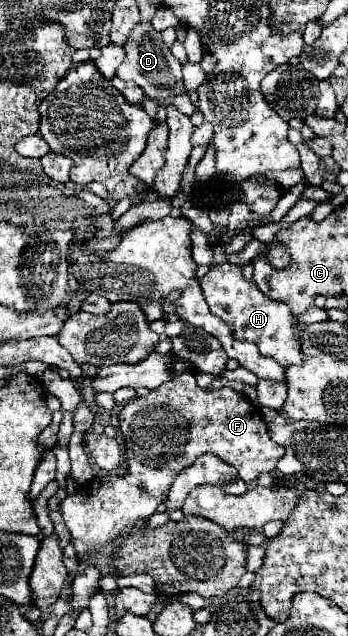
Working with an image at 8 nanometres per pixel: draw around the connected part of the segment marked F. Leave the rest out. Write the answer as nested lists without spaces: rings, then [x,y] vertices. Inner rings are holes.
[[[183,372],[175,380],[151,390],[147,396],[135,398],[133,402],[125,404],[125,408],[119,412],[119,426],[125,438],[125,448],[127,448],[127,462],[129,462],[127,476],[109,474],[109,476],[95,478],[89,484],[83,484],[75,494],[69,494],[61,502],[63,520],[73,536],[71,542],[77,550],[79,560],[85,560],[91,548],[119,538],[123,530],[129,530],[135,526],[135,520],[147,520],[169,494],[169,488],[175,476],[181,470],[185,470],[189,464],[193,464],[201,454],[217,452],[217,456],[223,462],[237,468],[241,480],[251,484],[259,478],[261,472],[271,472],[277,466],[277,460],[285,452],[281,444],[269,438],[267,424],[261,412],[247,400],[245,394],[235,392],[233,388],[219,388],[213,392],[203,390],[197,386],[195,376],[191,372]]]

